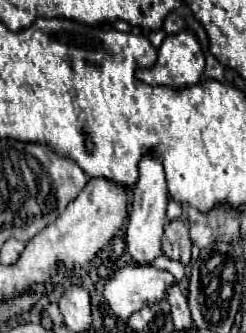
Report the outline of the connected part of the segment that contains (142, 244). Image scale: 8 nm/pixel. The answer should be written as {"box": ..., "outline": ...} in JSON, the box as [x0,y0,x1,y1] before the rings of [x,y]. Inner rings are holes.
{"box":[126,154,166,266],"outline":[[[152,154],[144,156],[138,164],[140,178],[132,194],[132,210],[126,226],[126,246],[132,260],[138,266],[150,266],[158,256],[162,256],[162,232],[164,232],[164,214],[166,214],[166,178],[160,160]]]}

